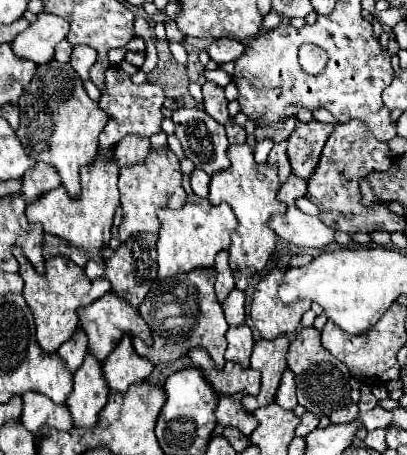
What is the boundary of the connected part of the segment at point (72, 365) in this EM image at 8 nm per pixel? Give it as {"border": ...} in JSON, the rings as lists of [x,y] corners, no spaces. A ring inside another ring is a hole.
{"border":[[[79,327],[77,333],[73,333],[73,337],[69,341],[65,341],[65,345],[61,345],[61,349],[57,349],[57,353],[71,371],[77,371],[87,353],[87,345],[89,345],[89,341],[85,341],[85,333],[81,333],[81,327]]]}

